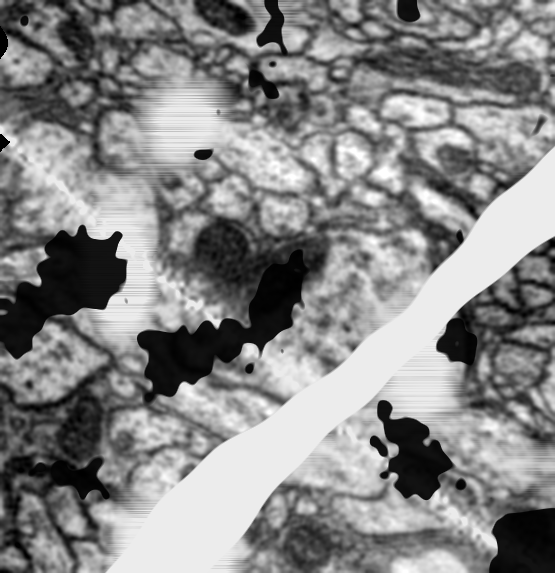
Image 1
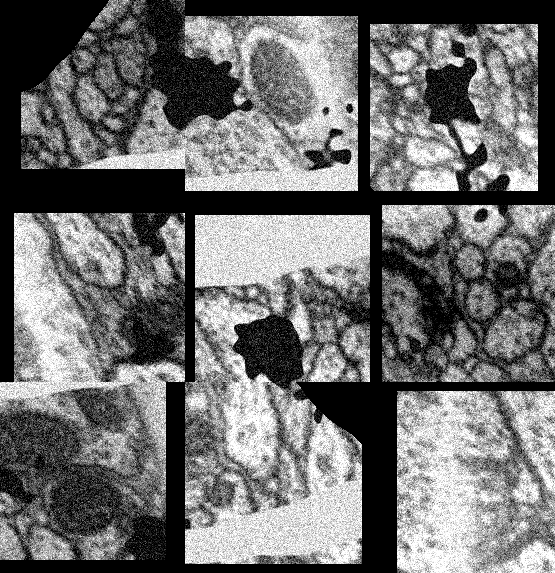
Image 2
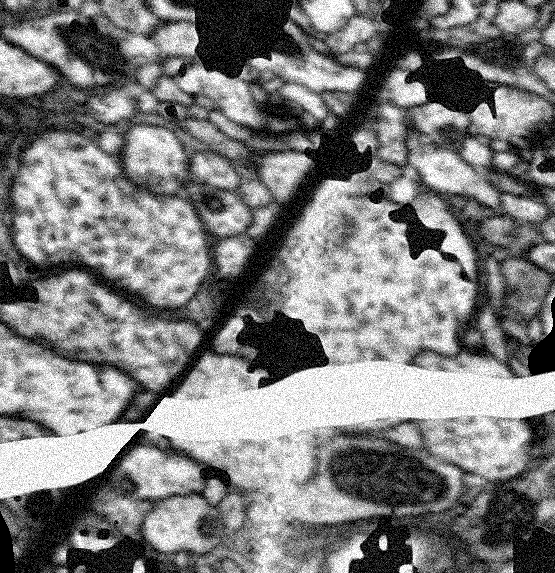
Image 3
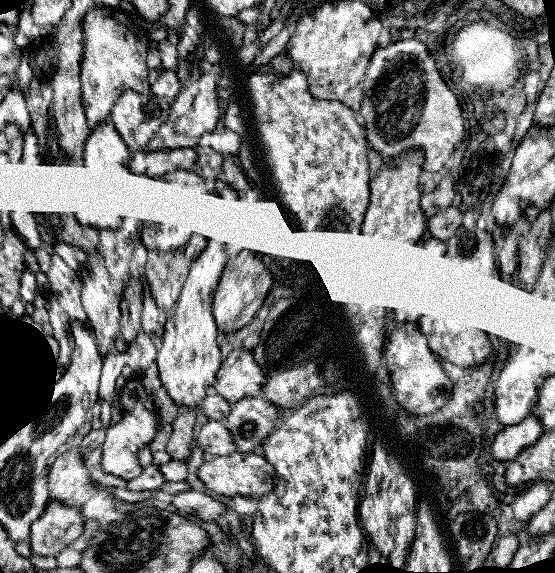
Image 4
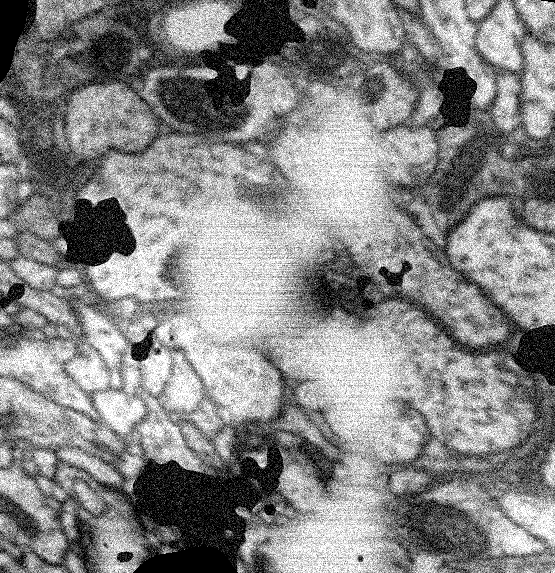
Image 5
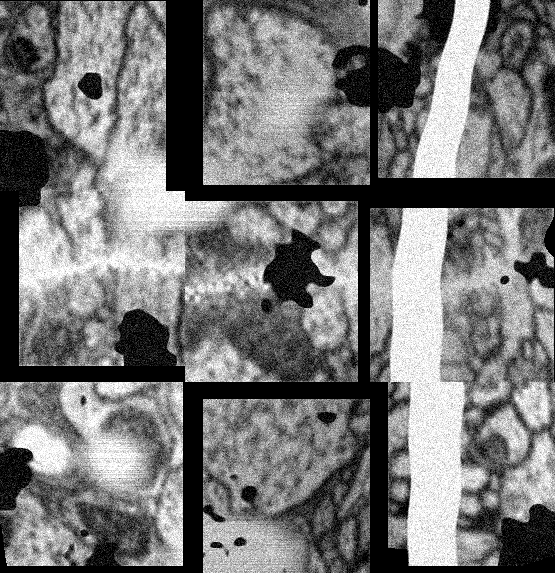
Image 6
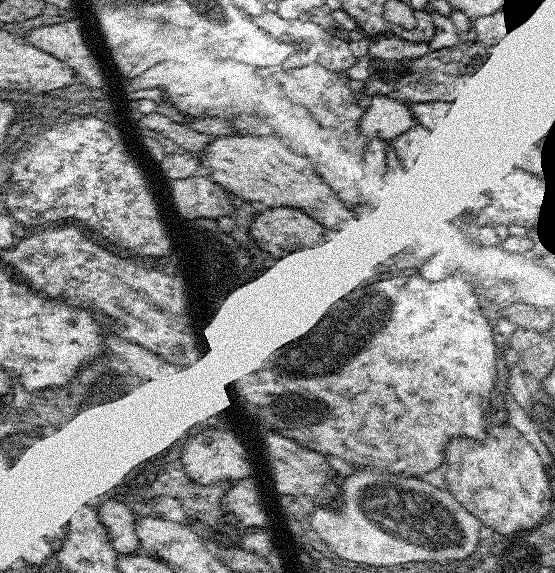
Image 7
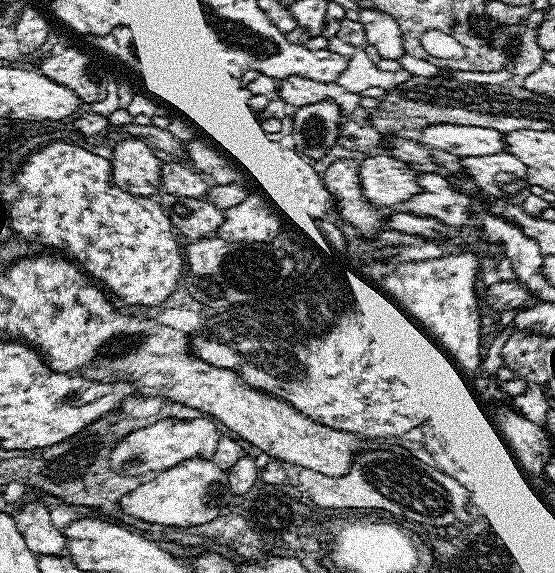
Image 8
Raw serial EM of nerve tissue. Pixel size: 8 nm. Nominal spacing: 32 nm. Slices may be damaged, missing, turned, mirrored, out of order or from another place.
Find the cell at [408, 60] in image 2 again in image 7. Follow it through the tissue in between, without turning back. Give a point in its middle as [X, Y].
[363, 69]

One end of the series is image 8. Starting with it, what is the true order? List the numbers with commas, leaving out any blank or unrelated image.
8, 1, 6, 3, 4, 7, 5, 2

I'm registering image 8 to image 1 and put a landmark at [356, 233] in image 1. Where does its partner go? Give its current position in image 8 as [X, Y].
[406, 264]

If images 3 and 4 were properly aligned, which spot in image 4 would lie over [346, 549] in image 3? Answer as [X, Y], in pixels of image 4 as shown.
[483, 83]

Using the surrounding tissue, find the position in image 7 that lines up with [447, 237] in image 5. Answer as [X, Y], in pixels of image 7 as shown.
[98, 341]

